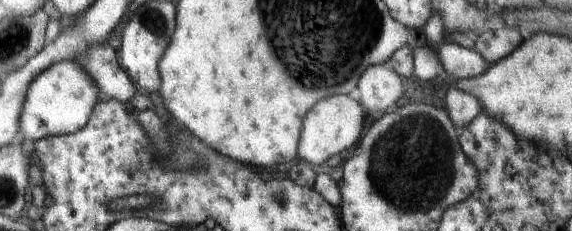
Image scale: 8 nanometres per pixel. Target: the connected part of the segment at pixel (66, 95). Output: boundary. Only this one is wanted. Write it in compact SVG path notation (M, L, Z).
M59 60L53 66L45 68L36 76L25 94L18 134L22 138L21 142L26 144L26 148L30 148L41 138L81 131L89 122L99 94L100 90L93 83L92 77L77 60Z

